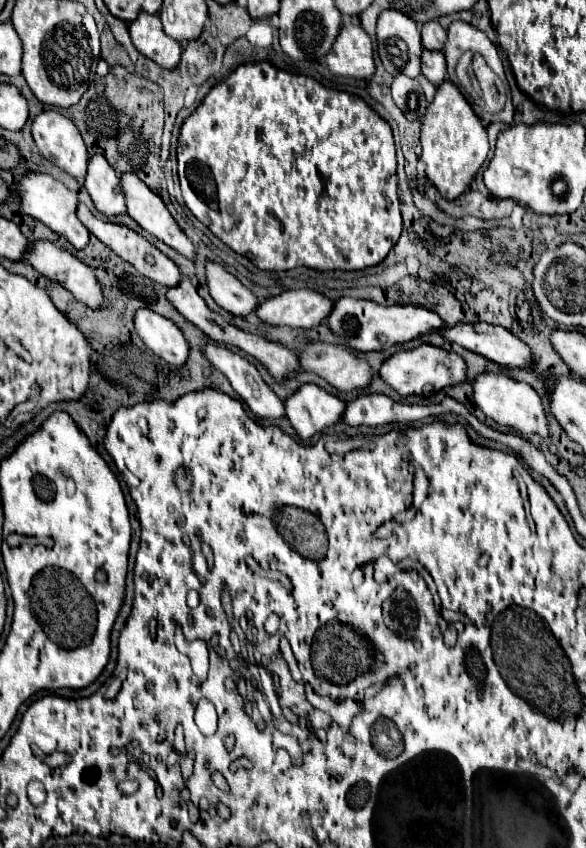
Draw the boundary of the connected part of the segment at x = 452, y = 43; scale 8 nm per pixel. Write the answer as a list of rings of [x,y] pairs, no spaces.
[[[452,22],[448,28],[448,42],[444,48],[446,54],[446,62],[448,62],[448,74],[454,74],[454,66],[458,56],[464,54],[464,50],[476,50],[482,54],[482,58],[486,60],[486,64],[496,72],[496,76],[506,82],[504,76],[504,68],[502,68],[502,60],[498,56],[496,46],[488,40],[488,36],[484,36],[484,32],[480,32],[478,28],[472,28],[472,24],[468,22]]]

